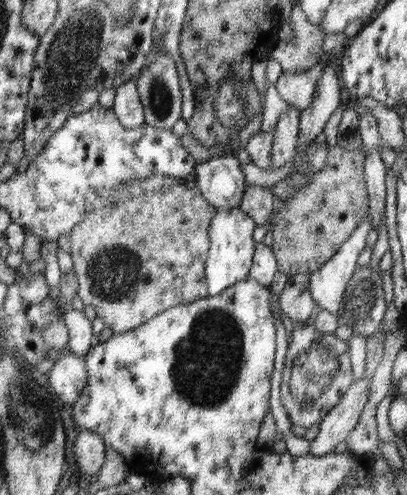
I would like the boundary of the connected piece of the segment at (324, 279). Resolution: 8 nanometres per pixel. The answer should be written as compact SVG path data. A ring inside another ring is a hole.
M370 211L363 218L355 233L342 245L341 249L319 271L309 273L311 295L319 307L333 312L335 316L343 314L345 290L351 275L358 269L359 254L365 249L367 235L371 231Z

